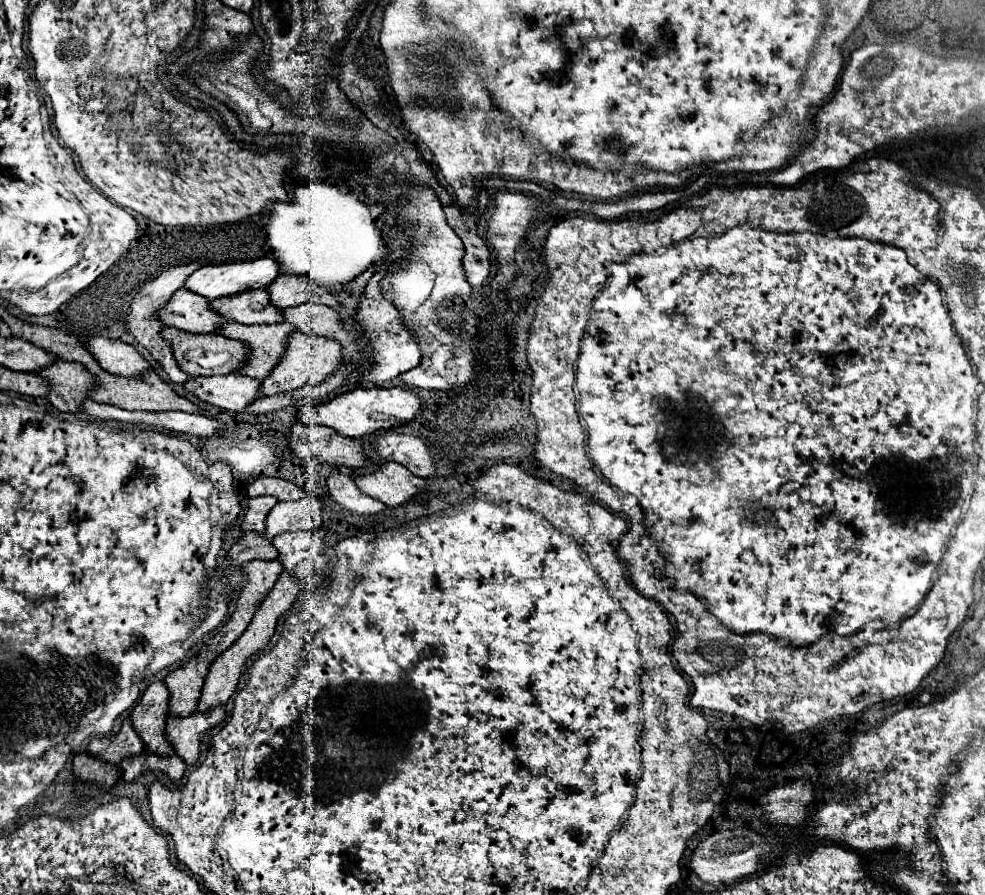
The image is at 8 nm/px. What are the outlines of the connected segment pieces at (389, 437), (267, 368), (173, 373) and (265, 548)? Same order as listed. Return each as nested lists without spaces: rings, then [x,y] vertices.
[[[385,432],[377,438],[373,438],[373,446],[381,454],[381,458],[399,462],[421,478],[431,478],[437,474],[437,466],[433,462],[429,444],[425,444],[417,436]]]
[[[225,322],[221,328],[223,336],[237,338],[253,346],[253,358],[249,358],[249,366],[245,366],[241,374],[261,380],[267,378],[271,370],[281,362],[281,358],[285,356],[285,346],[289,344],[289,336],[293,332],[297,332],[297,328],[287,322],[271,326],[247,326],[239,322]]]
[[[196,262],[188,265],[171,266],[169,270],[161,272],[159,278],[153,278],[153,280],[145,282],[143,288],[139,290],[139,294],[133,298],[133,302],[131,302],[131,310],[129,310],[129,318],[127,318],[127,324],[129,324],[129,332],[131,332],[131,336],[133,336],[139,344],[143,344],[143,346],[153,354],[155,360],[161,362],[161,366],[163,366],[165,372],[169,374],[171,382],[175,382],[175,384],[185,384],[185,382],[189,382],[189,380],[193,380],[193,378],[197,378],[197,376],[191,376],[191,374],[183,372],[181,366],[177,364],[177,360],[175,360],[175,356],[173,356],[173,348],[171,348],[171,344],[169,344],[169,342],[163,338],[163,334],[161,334],[167,326],[157,318],[157,314],[159,314],[157,310],[161,310],[161,308],[167,306],[167,302],[171,300],[171,296],[173,296],[177,290],[183,288],[185,280],[187,280],[189,275],[198,268],[199,265]]]
[[[245,532],[243,538],[229,550],[229,558],[233,558],[237,564],[249,560],[273,560],[277,556],[277,548],[263,532]]]

